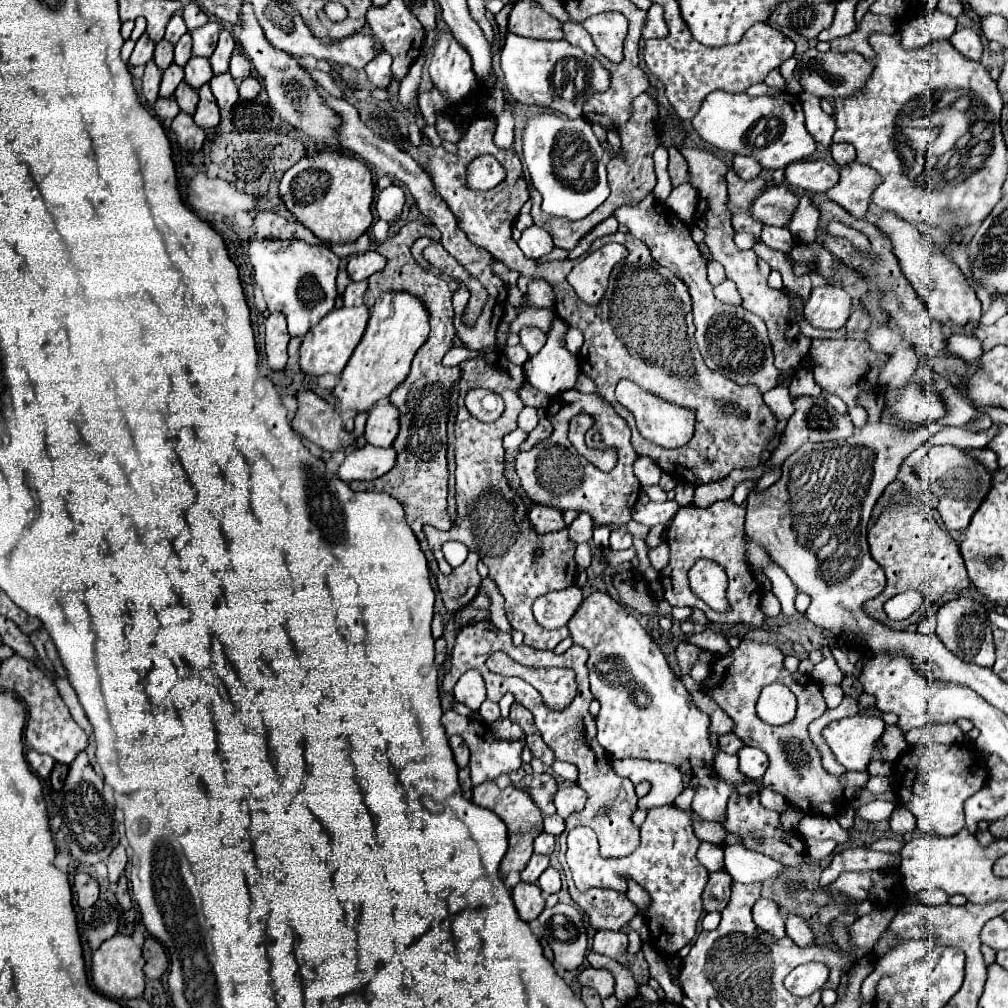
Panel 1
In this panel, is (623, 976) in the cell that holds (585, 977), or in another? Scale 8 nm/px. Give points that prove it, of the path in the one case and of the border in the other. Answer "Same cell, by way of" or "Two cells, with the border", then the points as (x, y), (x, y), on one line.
Two cells, with the border (589, 966), (596, 968), (597, 970), (609, 970), (613, 974), (615, 978), (614, 996)

